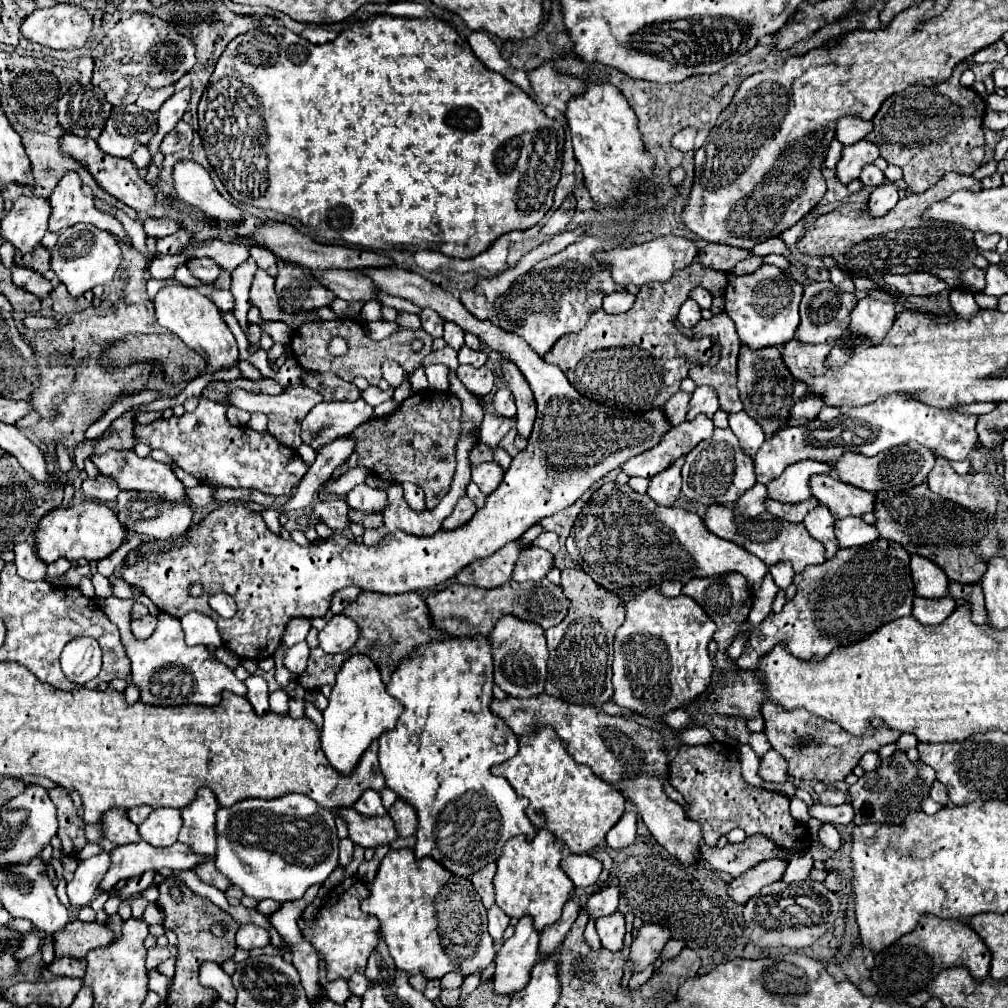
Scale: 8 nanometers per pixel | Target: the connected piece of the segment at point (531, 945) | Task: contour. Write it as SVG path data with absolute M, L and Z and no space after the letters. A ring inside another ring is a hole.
M522 916L512 938L504 940L496 954L494 990L498 994L514 994L530 980L530 970L538 962L540 932L532 924L532 916Z

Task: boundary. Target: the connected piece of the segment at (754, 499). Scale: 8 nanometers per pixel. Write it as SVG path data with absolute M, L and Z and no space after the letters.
M754 484L734 502L732 510L740 516L758 516L764 512L764 500L766 500L766 486Z

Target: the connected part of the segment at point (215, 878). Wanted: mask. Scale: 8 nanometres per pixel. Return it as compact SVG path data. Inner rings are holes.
M206 860L206 862L202 862L202 864L196 864L196 868L192 868L192 870L196 872L196 876L198 876L202 882L206 882L206 884L210 884L210 886L222 890L222 892L230 886L230 884L224 880L224 876L220 876L220 872L216 872L214 860Z

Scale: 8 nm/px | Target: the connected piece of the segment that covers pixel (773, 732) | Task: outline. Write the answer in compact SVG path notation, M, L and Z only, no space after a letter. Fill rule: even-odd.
M764 704L762 716L766 724L764 734L768 736L772 748L788 760L790 776L800 780L820 780L824 784L844 780L866 752L878 752L882 746L896 742L900 736L898 732L884 728L880 718L872 718L872 728L864 736L850 736L838 724L828 724L826 720L804 712L804 708L784 712L782 708L776 708L776 704Z

